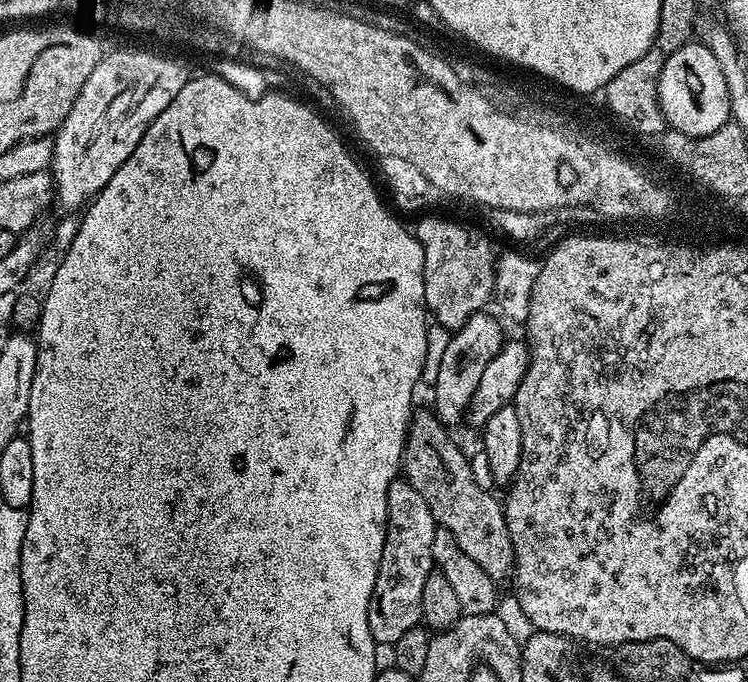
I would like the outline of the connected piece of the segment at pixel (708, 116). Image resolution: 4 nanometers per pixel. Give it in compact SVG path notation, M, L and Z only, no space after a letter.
M699 42L686 43L666 58L656 89L660 111L673 131L690 137L702 137L714 134L714 130L729 123L732 111L725 75L714 55Z

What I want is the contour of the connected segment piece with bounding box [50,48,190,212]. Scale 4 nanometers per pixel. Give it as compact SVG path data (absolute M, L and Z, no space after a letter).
M128 48L125 52L112 52L101 55L98 66L86 78L86 86L78 94L70 114L54 133L52 140L52 162L50 173L54 185L55 203L60 203L66 211L72 212L83 209L91 201L93 196L114 178L118 166L134 154L134 150L142 142L142 134L174 102L178 90L182 90L184 83L189 80L189 73L184 73L184 68L176 60L171 60L168 56L159 56L156 52L135 52L134 49Z

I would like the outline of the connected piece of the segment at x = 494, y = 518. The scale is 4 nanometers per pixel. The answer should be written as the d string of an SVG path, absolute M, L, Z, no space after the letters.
M413 411L404 443L403 479L414 486L422 498L426 498L426 506L430 506L430 514L434 514L437 525L450 530L458 546L462 546L462 550L474 558L474 562L478 562L492 580L503 582L507 576L509 579L516 559L506 526L504 505L492 497L491 491L478 486L469 453L464 453L448 432L451 431L439 420L435 411Z

